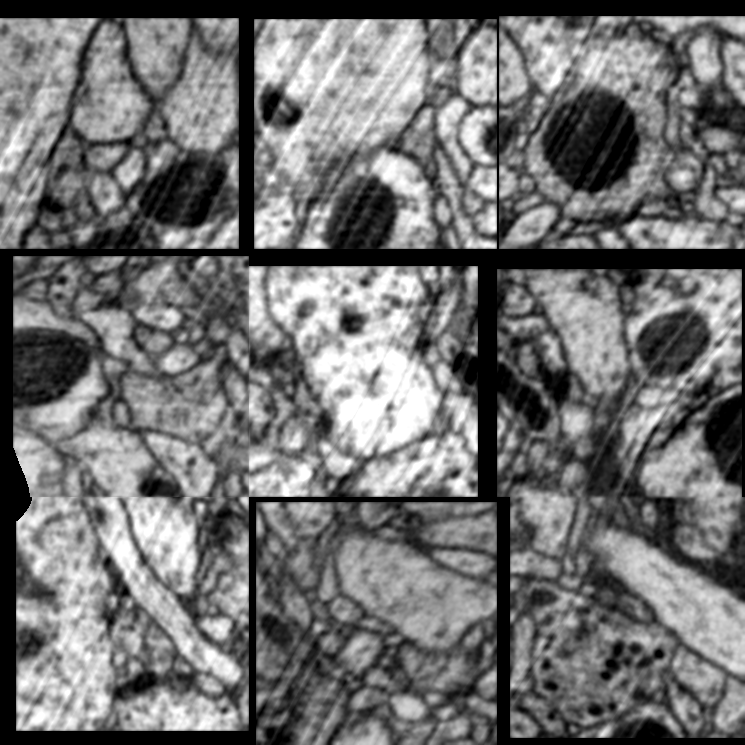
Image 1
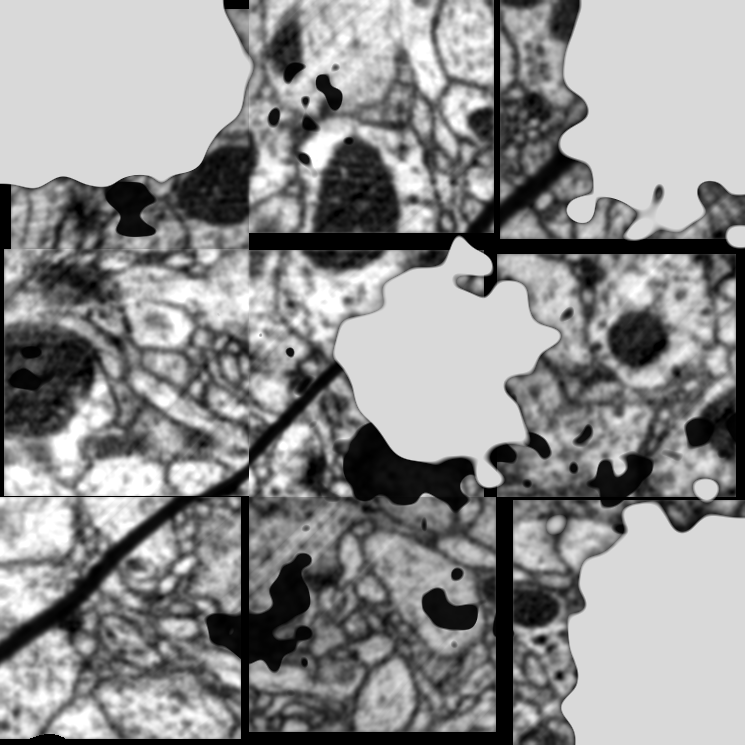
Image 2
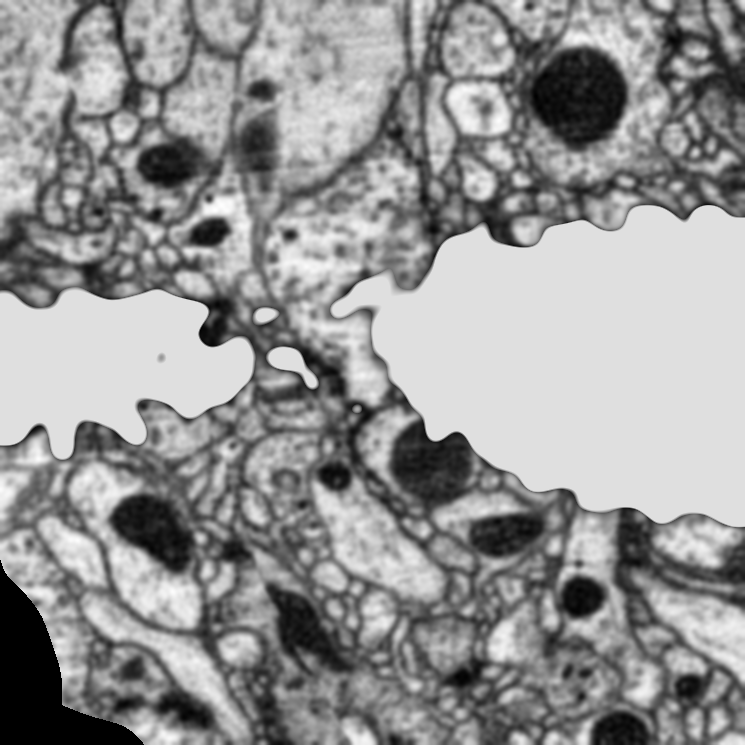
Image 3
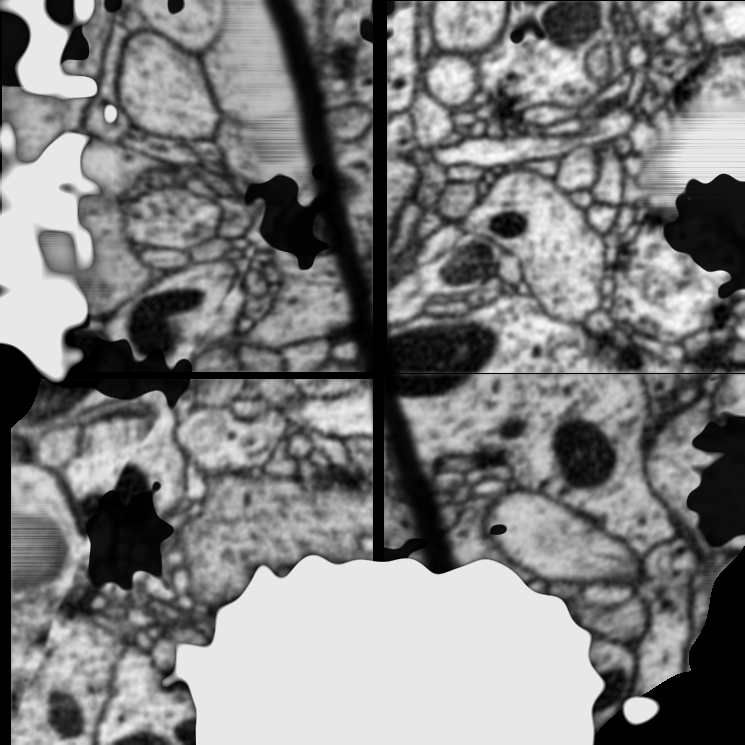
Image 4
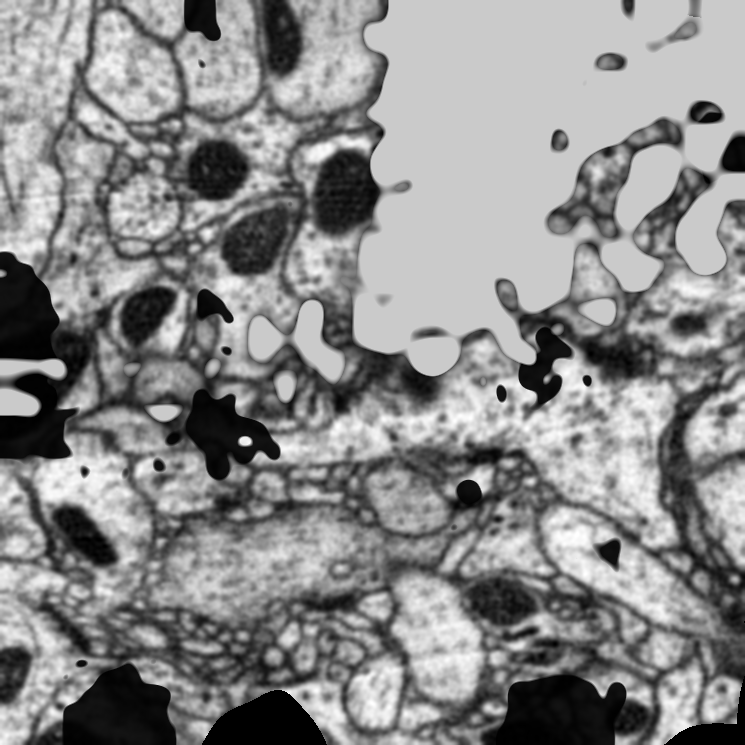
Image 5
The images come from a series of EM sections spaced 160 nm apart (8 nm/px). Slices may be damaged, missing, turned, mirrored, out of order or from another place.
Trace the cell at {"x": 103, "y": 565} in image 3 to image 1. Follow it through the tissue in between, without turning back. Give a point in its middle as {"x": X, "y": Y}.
{"x": 110, "y": 516}

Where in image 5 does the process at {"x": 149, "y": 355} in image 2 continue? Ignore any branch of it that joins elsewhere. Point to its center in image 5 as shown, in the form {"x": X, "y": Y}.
{"x": 150, "y": 381}

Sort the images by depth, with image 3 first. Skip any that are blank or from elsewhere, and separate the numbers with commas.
3, 1, 2, 5, 4

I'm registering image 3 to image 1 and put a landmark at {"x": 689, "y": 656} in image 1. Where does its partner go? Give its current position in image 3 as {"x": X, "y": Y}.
{"x": 666, "y": 646}

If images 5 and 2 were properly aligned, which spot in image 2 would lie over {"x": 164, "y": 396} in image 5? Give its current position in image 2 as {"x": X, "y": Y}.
{"x": 192, "y": 406}

